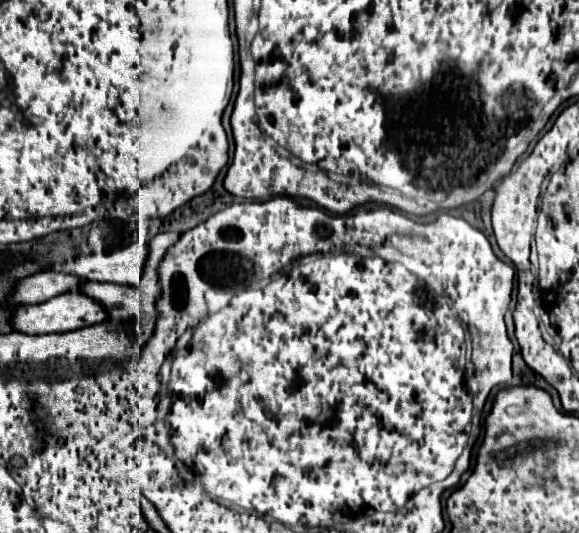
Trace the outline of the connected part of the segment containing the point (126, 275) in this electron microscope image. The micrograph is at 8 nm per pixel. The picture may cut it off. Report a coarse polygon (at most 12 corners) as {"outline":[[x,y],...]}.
{"outline":[[148,243],[54,267],[88,281],[138,285]]}

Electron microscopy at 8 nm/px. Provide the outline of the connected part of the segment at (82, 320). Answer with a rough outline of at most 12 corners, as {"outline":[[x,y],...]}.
{"outline":[[82,293],[14,311],[26,335],[66,333],[108,319]]}

